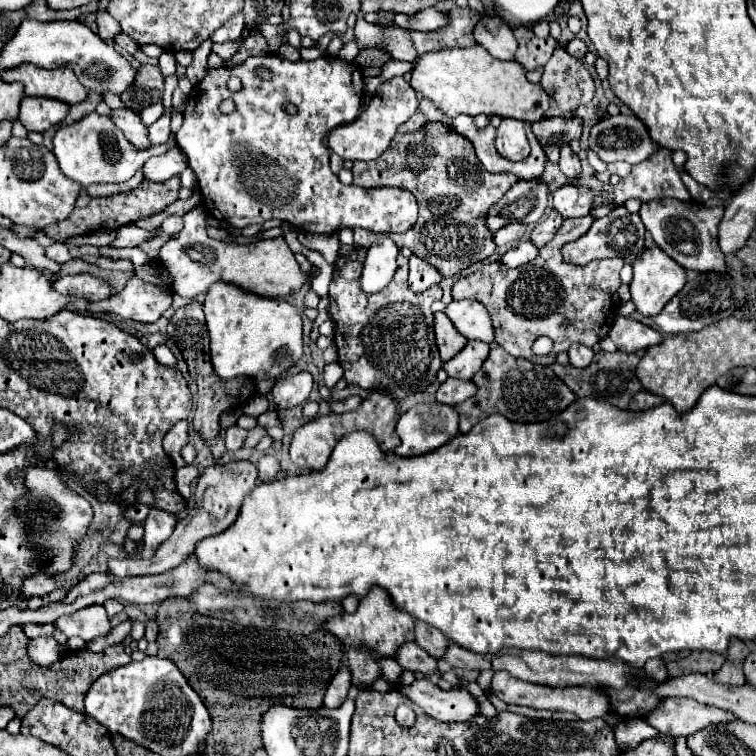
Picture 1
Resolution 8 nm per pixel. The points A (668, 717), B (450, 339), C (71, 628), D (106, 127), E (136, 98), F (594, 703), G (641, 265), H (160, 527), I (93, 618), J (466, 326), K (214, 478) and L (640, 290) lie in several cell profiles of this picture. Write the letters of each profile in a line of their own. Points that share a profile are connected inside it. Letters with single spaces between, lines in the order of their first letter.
A
B
C I
D
E
F
G L
H
J
K

